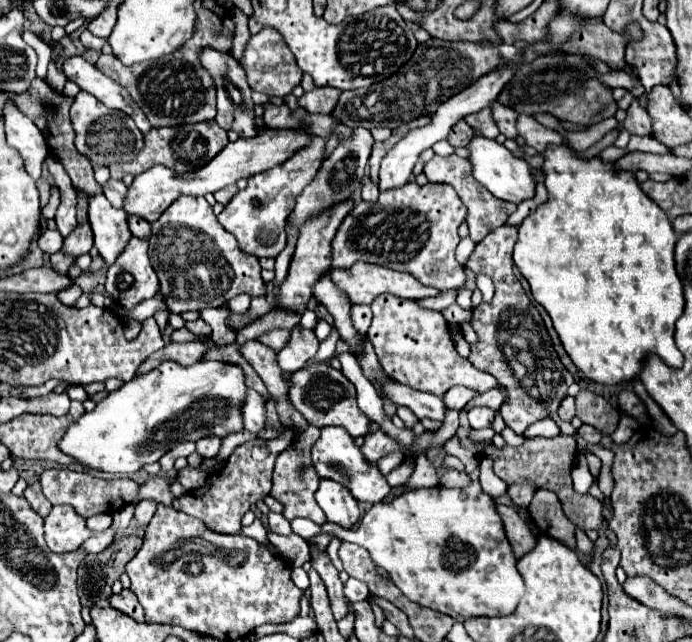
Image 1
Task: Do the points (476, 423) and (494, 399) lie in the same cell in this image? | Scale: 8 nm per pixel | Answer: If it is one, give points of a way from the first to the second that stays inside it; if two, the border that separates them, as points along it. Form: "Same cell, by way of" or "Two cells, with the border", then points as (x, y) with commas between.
Two cells, with the border (467, 413), (472, 408), (482, 406), (494, 409), (496, 411)

